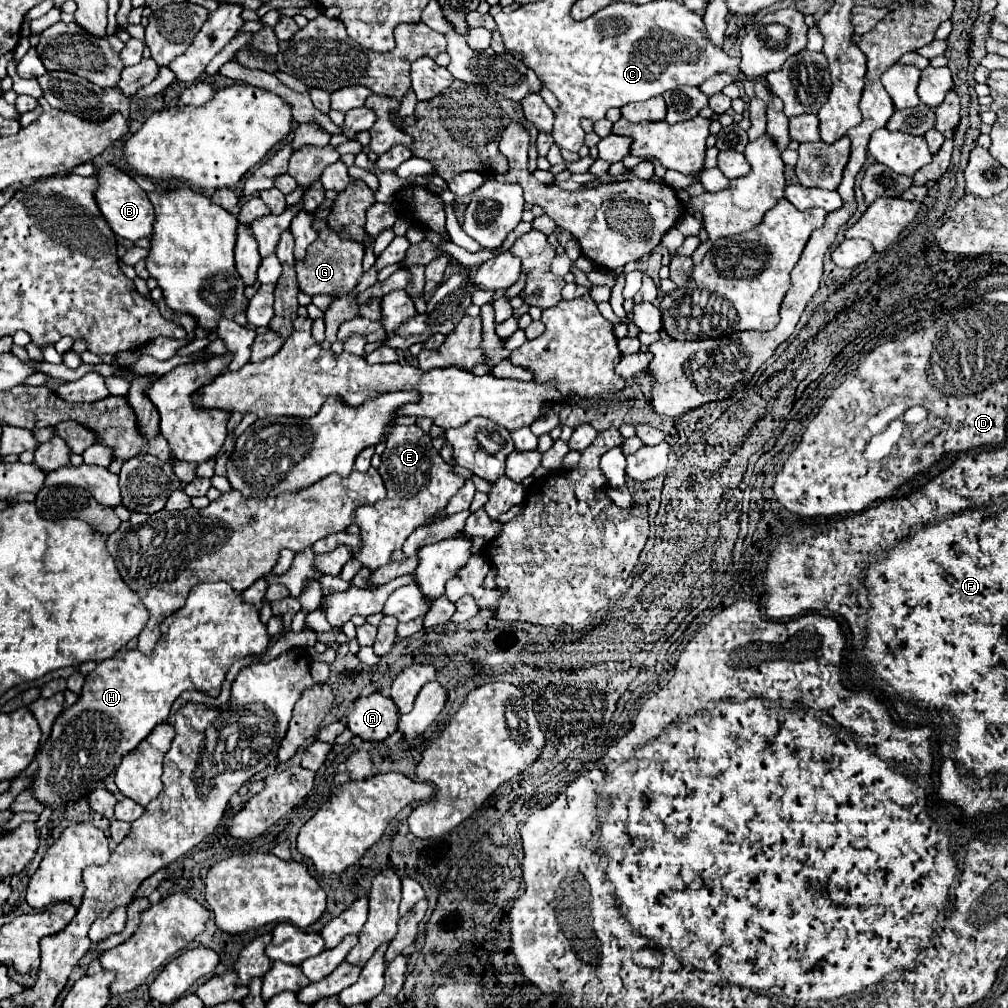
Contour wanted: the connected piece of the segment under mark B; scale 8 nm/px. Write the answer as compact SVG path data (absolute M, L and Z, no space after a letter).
M114 165L100 167L96 171L96 179L98 179L98 185L94 189L94 199L96 199L96 205L102 211L104 219L108 221L110 229L128 241L138 241L142 237L150 237L152 225L154 225L154 207L152 207L146 191L140 189L140 185L130 175L116 169Z

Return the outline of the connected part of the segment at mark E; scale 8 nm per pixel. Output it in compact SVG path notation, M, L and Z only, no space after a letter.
M396 425L386 441L386 449L380 455L380 475L386 483L386 499L374 505L362 505L356 511L356 525L360 527L362 551L354 555L371 571L388 564L394 549L400 549L408 535L424 525L426 519L436 517L448 503L448 499L464 485L464 477L452 473L440 453L432 447L432 437L418 425Z

